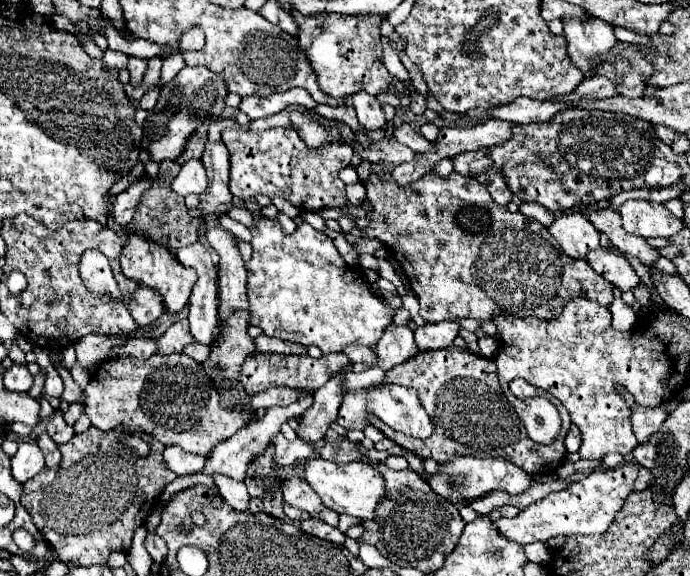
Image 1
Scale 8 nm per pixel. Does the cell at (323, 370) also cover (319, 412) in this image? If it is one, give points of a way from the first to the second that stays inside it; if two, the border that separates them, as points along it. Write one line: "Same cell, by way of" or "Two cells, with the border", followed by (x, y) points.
Two cells, with the border (314, 391), (321, 389), (326, 383), (328, 383), (330, 379), (333, 379), (333, 376), (340, 375), (340, 373), (344, 371)

